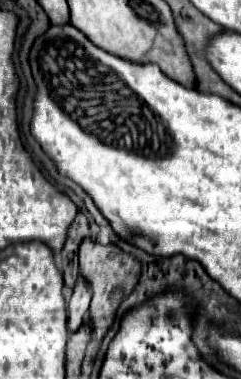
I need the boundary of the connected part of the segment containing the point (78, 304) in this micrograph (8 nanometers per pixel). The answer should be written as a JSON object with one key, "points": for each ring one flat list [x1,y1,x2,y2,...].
{"points":[[77,277,77,283,73,287,73,295,67,304,67,325,69,325,69,333,73,335,81,325,85,325,85,317,87,317,87,307,90,306,92,297,89,281,85,281,85,277]]}

